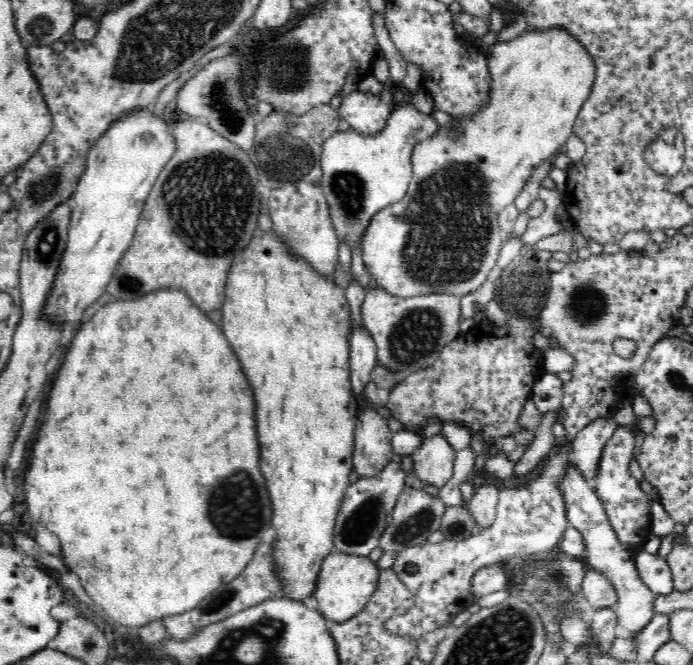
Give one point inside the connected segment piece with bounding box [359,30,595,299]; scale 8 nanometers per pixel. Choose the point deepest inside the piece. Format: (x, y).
(443, 237)

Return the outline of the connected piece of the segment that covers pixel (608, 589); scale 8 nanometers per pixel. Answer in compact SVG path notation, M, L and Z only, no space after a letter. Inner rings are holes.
M586 566L581 585L584 599L596 609L614 608L617 604L616 589L604 573Z

